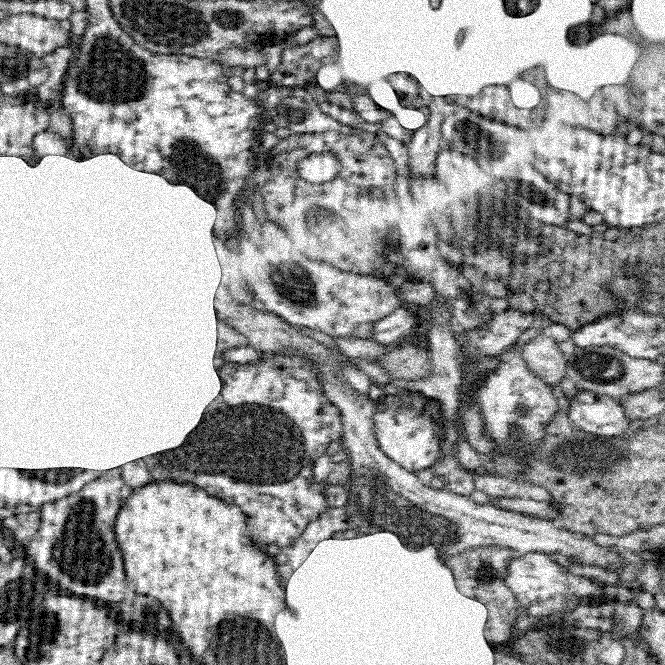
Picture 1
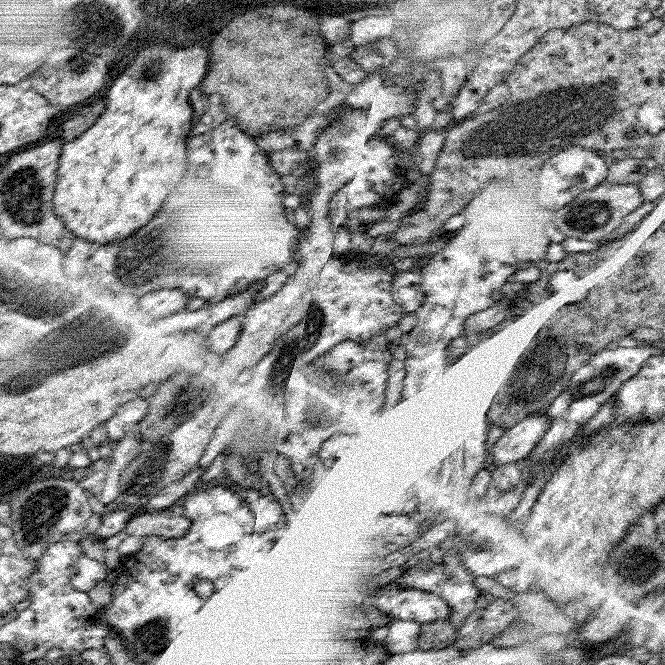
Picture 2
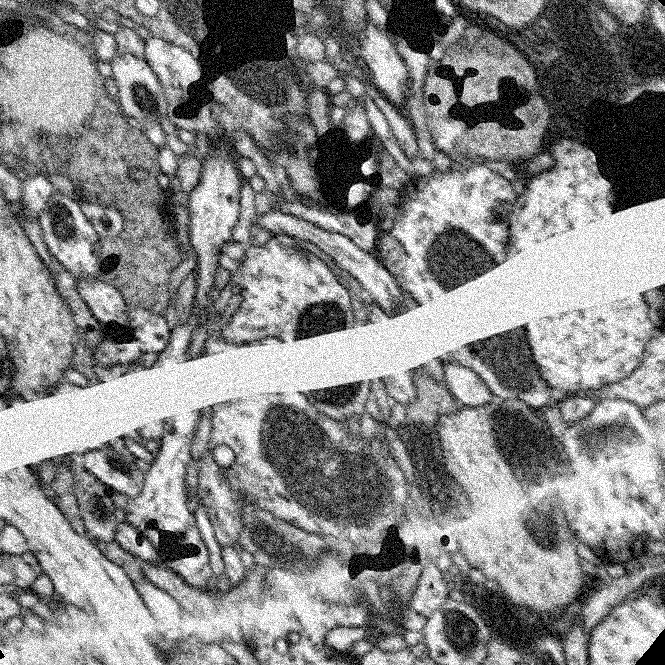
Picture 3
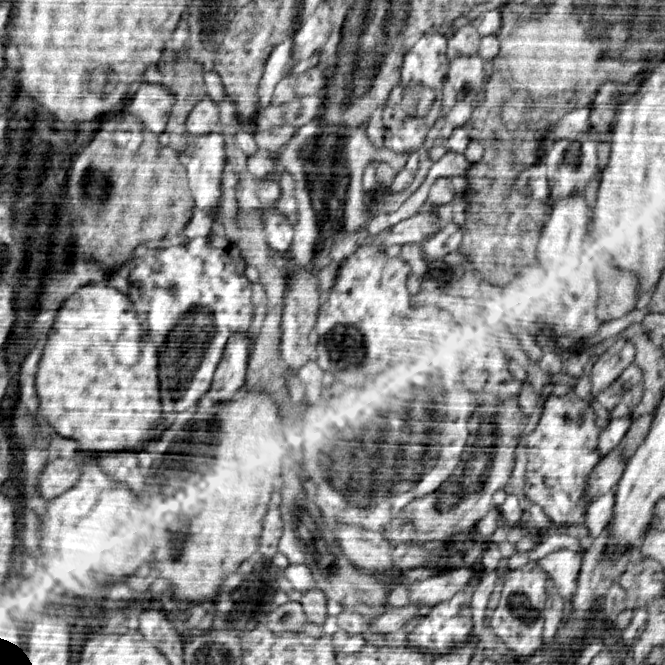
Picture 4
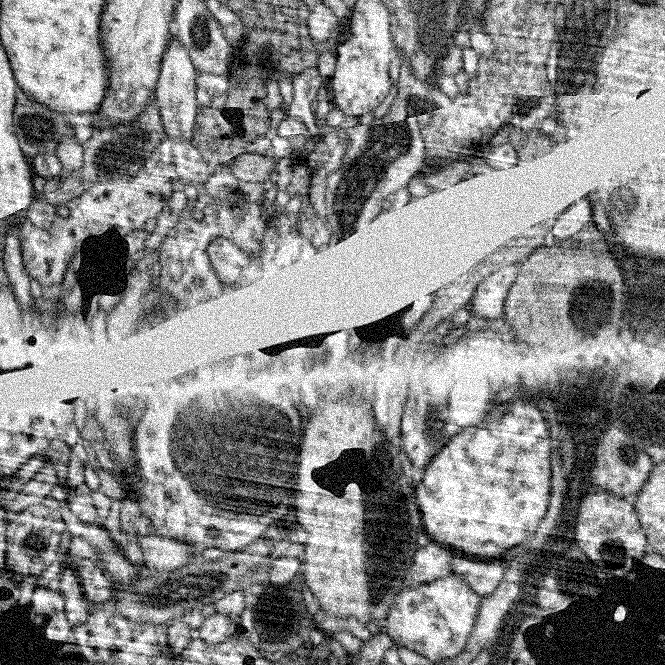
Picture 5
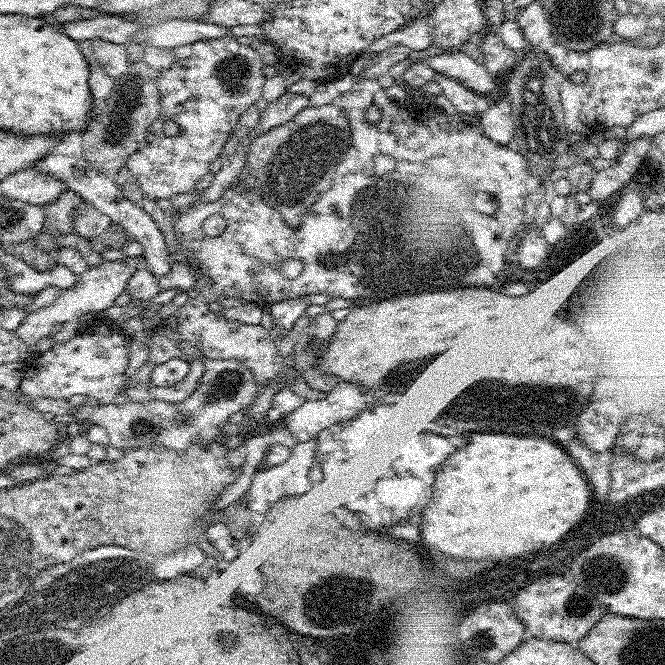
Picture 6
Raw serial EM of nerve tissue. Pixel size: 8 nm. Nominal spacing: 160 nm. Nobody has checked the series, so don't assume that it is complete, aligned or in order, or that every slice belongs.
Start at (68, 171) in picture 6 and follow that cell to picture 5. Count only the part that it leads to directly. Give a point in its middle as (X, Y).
(253, 167)

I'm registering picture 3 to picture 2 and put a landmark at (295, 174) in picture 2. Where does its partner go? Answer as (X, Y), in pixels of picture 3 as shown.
(412, 174)

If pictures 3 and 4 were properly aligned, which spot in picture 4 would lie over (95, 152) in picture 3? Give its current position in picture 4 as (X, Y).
(518, 124)

